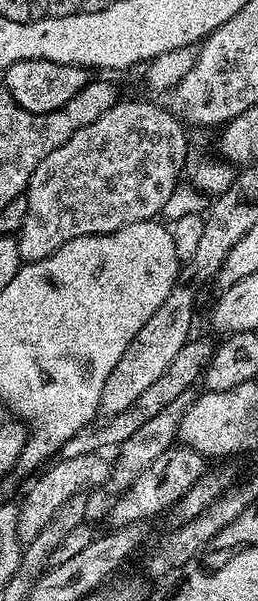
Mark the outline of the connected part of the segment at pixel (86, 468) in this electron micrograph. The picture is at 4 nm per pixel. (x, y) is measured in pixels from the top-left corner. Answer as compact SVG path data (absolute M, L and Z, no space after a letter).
M97 452L86 456L60 458L53 461L47 468L41 469L33 477L37 478L33 480L32 487L25 492L24 504L20 504L18 508L20 515L16 531L21 543L26 544L30 540L34 540L34 536L38 536L38 532L42 532L42 528L46 528L46 524L50 524L50 520L54 520L54 512L58 512L58 508L62 508L62 504L66 504L66 500L70 500L70 496L79 494L83 490L92 492L95 486L103 487L107 483L112 472L112 462L104 457L103 453Z

